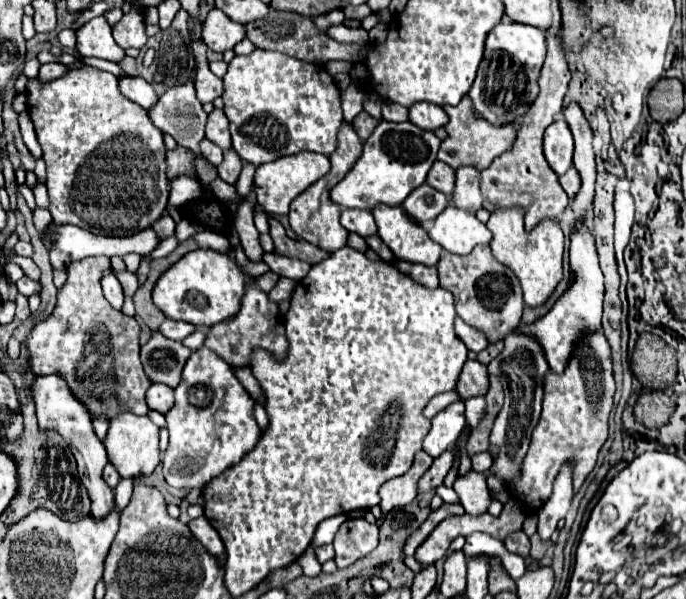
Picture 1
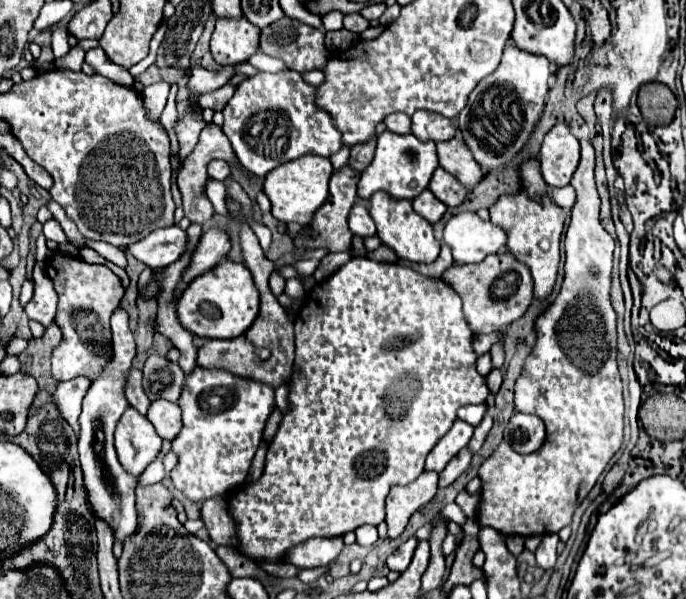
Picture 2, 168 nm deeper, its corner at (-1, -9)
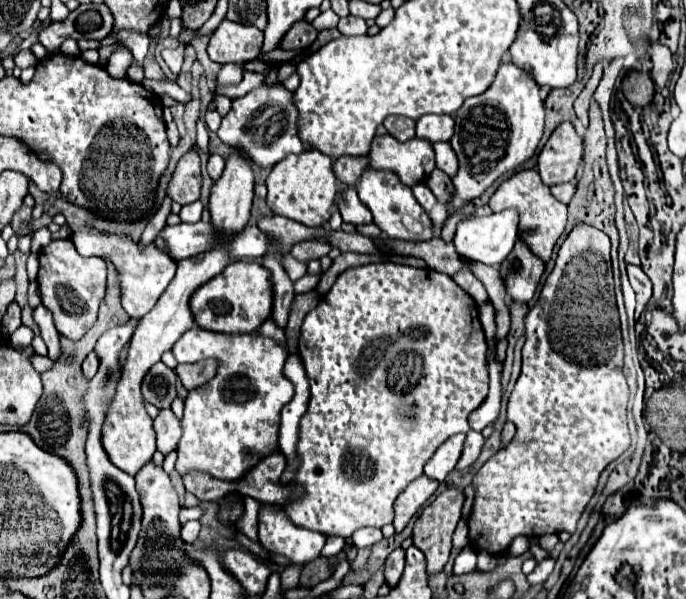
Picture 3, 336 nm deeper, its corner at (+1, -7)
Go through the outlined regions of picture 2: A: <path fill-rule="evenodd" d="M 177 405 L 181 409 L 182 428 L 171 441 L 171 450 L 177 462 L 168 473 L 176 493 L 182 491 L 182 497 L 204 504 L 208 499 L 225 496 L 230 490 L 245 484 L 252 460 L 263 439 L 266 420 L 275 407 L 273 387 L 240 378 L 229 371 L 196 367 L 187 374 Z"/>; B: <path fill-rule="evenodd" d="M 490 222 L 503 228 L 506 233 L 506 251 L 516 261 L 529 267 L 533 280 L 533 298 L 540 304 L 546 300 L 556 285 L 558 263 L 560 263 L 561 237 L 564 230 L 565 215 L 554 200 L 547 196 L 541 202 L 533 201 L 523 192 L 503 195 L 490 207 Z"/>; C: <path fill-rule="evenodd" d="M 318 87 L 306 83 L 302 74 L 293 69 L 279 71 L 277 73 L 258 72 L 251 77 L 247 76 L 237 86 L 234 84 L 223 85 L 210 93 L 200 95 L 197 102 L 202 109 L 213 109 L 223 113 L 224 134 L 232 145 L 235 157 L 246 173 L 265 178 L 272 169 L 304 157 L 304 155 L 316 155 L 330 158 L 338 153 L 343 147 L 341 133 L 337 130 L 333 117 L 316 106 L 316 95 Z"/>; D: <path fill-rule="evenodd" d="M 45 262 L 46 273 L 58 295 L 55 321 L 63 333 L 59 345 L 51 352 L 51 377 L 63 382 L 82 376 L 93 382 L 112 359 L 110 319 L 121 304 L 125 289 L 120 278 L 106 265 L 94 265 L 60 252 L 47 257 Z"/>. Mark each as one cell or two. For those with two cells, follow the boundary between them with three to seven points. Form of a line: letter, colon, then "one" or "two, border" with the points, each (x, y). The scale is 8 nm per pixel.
A: one
B: one
C: two, border (236, 86), (233, 90), (233, 95), (221, 110)
D: one

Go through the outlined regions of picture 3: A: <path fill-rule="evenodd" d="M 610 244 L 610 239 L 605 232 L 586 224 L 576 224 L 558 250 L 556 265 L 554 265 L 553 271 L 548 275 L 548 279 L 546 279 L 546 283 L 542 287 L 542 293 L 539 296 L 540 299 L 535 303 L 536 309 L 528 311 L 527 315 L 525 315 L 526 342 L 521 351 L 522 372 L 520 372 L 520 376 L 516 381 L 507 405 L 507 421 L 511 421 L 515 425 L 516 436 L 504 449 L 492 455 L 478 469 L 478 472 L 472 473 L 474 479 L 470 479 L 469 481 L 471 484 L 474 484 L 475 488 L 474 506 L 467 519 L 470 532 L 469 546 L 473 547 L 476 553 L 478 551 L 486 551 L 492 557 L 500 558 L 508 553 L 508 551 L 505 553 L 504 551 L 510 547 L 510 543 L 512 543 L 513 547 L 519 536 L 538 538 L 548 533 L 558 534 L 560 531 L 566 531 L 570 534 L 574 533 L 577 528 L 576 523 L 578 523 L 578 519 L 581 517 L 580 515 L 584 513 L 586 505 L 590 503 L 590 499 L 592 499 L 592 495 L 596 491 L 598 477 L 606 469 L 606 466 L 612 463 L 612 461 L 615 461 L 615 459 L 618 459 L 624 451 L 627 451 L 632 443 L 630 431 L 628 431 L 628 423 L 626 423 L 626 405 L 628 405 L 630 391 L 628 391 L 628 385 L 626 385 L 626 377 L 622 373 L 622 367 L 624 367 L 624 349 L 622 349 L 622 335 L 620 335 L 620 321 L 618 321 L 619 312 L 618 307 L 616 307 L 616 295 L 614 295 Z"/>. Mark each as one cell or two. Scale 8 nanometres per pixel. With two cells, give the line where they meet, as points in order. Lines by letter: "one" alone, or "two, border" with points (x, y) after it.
A: one

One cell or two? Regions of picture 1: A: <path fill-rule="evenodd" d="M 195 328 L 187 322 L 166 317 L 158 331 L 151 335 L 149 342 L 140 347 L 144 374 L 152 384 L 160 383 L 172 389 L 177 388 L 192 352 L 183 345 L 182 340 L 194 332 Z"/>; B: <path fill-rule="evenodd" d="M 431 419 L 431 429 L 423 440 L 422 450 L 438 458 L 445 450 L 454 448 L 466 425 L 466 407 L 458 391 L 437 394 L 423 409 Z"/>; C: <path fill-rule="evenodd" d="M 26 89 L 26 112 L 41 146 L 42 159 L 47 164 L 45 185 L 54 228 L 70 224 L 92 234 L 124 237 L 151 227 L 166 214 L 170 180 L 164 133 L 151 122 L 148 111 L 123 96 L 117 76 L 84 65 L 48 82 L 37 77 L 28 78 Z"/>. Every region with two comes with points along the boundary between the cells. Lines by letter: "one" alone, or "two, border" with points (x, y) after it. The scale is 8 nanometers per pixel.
A: two, border (158, 331), (165, 337), (181, 341)
B: two, border (461, 401), (449, 404), (431, 419)
C: one

